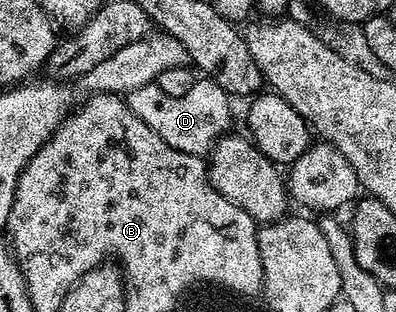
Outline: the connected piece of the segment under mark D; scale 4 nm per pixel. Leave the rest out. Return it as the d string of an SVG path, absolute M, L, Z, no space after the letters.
M210 79L195 80L190 91L180 97L165 95L158 83L152 83L126 94L125 100L133 115L137 115L137 119L141 119L145 127L161 135L161 139L165 139L171 149L201 158L206 158L215 148L216 141L232 128L232 98L216 81Z

